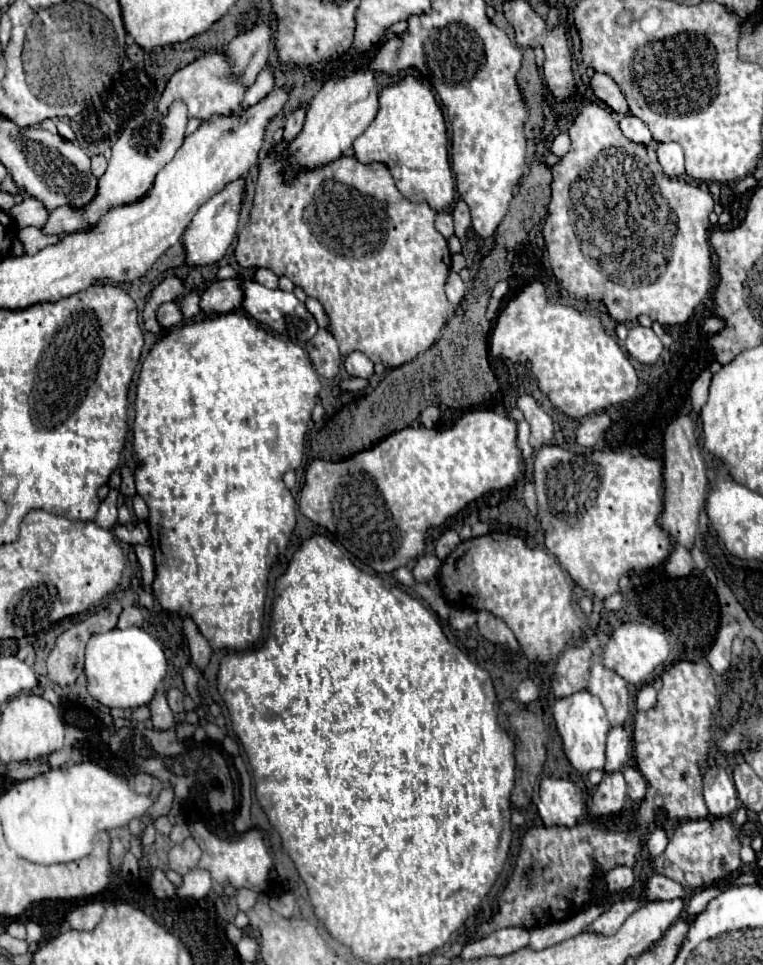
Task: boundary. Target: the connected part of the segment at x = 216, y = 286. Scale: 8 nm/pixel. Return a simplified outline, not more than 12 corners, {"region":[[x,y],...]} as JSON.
{"region":[[239,277],[211,281],[201,297],[207,313],[241,309]]}

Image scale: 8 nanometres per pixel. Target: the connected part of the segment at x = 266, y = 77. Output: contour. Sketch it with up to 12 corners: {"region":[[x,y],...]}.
{"region":[[271,67],[257,75],[239,109],[251,107],[273,89]]}

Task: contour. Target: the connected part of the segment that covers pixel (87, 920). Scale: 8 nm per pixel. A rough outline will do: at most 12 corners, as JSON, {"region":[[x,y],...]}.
{"region":[[87,903],[67,915],[71,929],[93,931],[105,915],[101,903]]}

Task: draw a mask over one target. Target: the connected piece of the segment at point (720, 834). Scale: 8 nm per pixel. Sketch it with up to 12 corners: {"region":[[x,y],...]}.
{"region":[[729,819],[685,821],[651,865],[695,893],[743,865]]}

